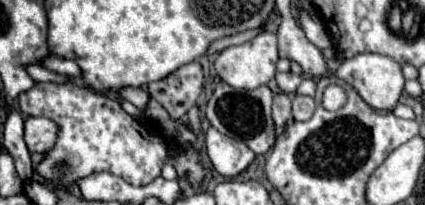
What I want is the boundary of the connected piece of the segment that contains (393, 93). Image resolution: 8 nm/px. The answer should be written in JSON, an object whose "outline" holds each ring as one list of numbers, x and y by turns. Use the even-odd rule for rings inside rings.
{"outline":[[360,53,360,55,354,55,352,59,344,59,336,75,344,79,346,83,350,83,356,89,356,93,372,109,380,109,380,111,392,111,404,89,404,77,400,71,400,63,396,63,394,59,386,55,378,55,378,53]]}

